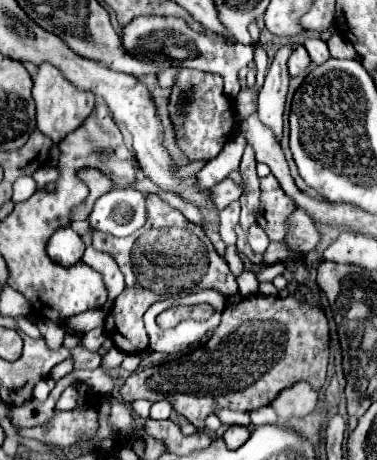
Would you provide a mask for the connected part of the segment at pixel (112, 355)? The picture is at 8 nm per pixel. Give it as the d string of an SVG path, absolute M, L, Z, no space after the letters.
M112 348L112 350L108 350L104 356L102 356L102 368L116 368L122 360L124 360L124 352L122 350L116 350L116 348Z

